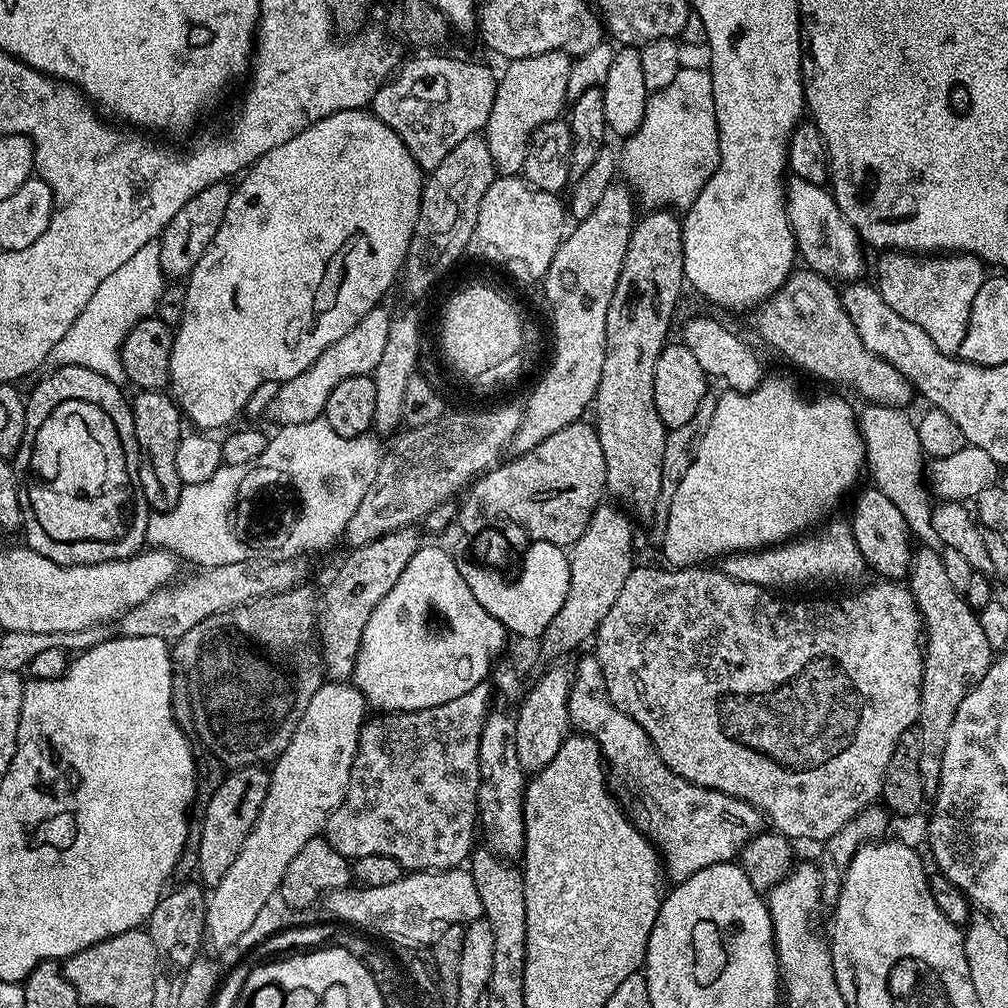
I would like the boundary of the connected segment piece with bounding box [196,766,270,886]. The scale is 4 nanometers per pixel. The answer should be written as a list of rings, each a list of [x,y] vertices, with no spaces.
[[[264,766],[237,768],[229,771],[218,790],[214,790],[214,798],[210,798],[202,814],[200,845],[196,848],[196,868],[200,871],[201,885],[214,886],[222,882],[234,858],[238,858],[238,850],[242,850],[242,842],[246,842],[246,834],[250,834],[258,818],[258,810],[262,810],[262,802],[266,802],[269,775],[269,769]]]

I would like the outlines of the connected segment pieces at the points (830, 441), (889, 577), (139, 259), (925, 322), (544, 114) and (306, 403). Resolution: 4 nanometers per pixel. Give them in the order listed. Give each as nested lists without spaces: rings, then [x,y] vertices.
[[[780,376],[774,377],[773,380],[771,378],[761,380],[760,387],[755,388],[752,392],[721,391],[716,398],[716,409],[710,418],[710,426],[706,426],[706,430],[701,434],[700,441],[697,442],[694,449],[690,470],[686,470],[686,474],[682,474],[682,482],[678,482],[678,491],[674,494],[674,502],[670,502],[667,509],[666,538],[662,541],[664,556],[668,559],[665,561],[674,568],[690,568],[715,561],[712,560],[715,556],[723,558],[731,556],[733,552],[754,552],[762,548],[771,548],[815,529],[821,523],[819,520],[823,516],[831,517],[833,515],[833,513],[831,514],[832,508],[838,507],[840,499],[848,491],[851,493],[861,483],[861,481],[859,482],[860,471],[864,472],[866,468],[864,442],[860,436],[857,415],[857,409],[852,409],[842,397],[816,396],[813,400],[807,400],[806,397],[800,396],[799,390],[790,381],[783,380]]]
[[[878,487],[863,488],[855,493],[856,501],[852,504],[850,517],[854,542],[858,546],[860,556],[871,571],[873,568],[880,575],[877,577],[888,582],[903,581],[912,564],[914,551],[914,537],[909,532],[907,520]]]
[[[154,239],[146,242],[146,246],[142,246],[142,250],[134,254],[134,258],[130,258],[130,262],[118,266],[118,270],[114,270],[114,274],[110,274],[110,278],[106,278],[106,282],[102,282],[98,290],[94,290],[94,298],[86,302],[86,310],[82,310],[74,326],[66,330],[66,338],[62,338],[58,346],[54,346],[51,363],[54,362],[53,365],[56,366],[73,364],[89,368],[102,374],[110,382],[123,385],[126,377],[120,347],[124,345],[124,340],[136,323],[155,313],[165,283],[166,277],[160,261],[160,241]]]
[[[895,250],[885,251],[881,256],[884,257],[876,264],[874,283],[882,294],[882,302],[886,302],[894,314],[906,318],[906,322],[914,322],[914,326],[926,330],[930,342],[934,342],[942,354],[957,355],[962,338],[966,338],[970,306],[974,306],[974,298],[986,278],[984,261],[971,254],[919,256]]]
[[[547,52],[507,61],[504,73],[499,73],[494,94],[494,106],[490,106],[490,118],[482,133],[490,146],[490,158],[497,173],[515,176],[523,173],[528,139],[546,122],[557,119],[569,103],[568,83],[573,57],[565,52]]]
[[[384,306],[370,310],[370,314],[366,314],[366,318],[362,318],[362,322],[358,322],[358,326],[350,330],[350,334],[342,334],[338,342],[326,346],[326,350],[322,350],[314,366],[302,370],[298,378],[283,381],[275,389],[272,402],[266,409],[267,415],[272,415],[277,420],[275,423],[280,426],[321,419],[326,398],[330,398],[330,390],[334,390],[338,382],[344,381],[345,378],[369,375],[378,366],[386,346],[386,337],[390,334],[391,321],[392,316]]]

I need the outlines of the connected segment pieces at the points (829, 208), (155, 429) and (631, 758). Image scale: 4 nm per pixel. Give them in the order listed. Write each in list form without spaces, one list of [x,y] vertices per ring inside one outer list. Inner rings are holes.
[[[789,175],[784,189],[784,205],[790,230],[794,234],[796,251],[807,267],[833,282],[856,282],[863,277],[860,275],[864,272],[865,245],[854,226],[846,222],[842,210],[827,187],[802,182],[802,178]]]
[[[140,390],[131,397],[132,417],[134,418],[134,434],[140,451],[140,470],[147,495],[151,503],[164,506],[175,502],[180,496],[182,487],[178,478],[178,442],[182,435],[182,413],[180,405],[167,391]]]
[[[595,655],[582,657],[574,667],[572,689],[568,695],[568,723],[577,733],[595,740],[606,765],[608,787],[634,827],[655,844],[662,857],[662,871],[673,885],[686,882],[686,878],[698,874],[698,870],[706,870],[706,866],[735,861],[746,842],[765,827],[765,817],[754,805],[735,800],[718,790],[698,786],[668,769],[646,730],[610,702],[602,666]]]

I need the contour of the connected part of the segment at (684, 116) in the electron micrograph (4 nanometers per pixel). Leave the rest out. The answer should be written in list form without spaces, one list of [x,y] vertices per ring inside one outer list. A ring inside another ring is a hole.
[[[681,66],[678,74],[674,74],[674,82],[670,82],[670,86],[649,95],[641,125],[623,144],[624,149],[621,147],[618,152],[618,168],[628,187],[632,189],[635,199],[648,210],[688,209],[720,164],[720,127],[714,110],[711,71],[707,67]]]

